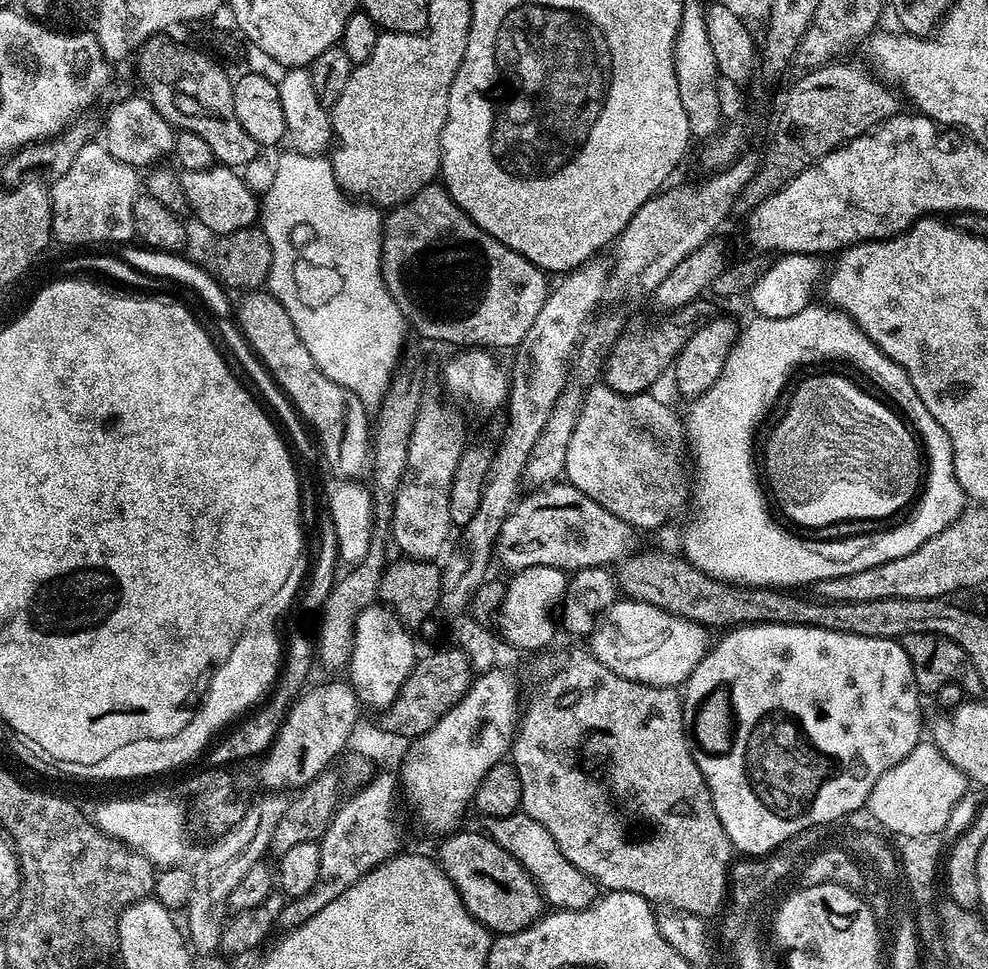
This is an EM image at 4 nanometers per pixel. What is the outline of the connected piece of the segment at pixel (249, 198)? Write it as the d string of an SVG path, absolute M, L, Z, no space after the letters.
M213 166L206 170L180 172L182 190L186 194L186 202L190 202L192 207L192 216L200 219L202 227L216 232L217 237L253 227L261 215L261 201L252 193L251 186L240 175L241 173L237 169L227 166Z

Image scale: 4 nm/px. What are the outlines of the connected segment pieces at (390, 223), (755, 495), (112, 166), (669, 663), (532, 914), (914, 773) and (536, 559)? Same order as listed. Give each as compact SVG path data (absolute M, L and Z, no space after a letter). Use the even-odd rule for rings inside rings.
M436 182L428 184L422 190L418 190L418 194L414 194L406 203L395 205L384 216L384 246L382 248L382 272L384 274L384 281L394 298L394 302L397 304L399 300L406 298L408 300L408 306L412 308L412 312L416 312L416 316L422 320L422 324L426 328L430 328L430 330L436 328L436 324L442 324L442 326L458 326L460 332L462 332L462 328L466 328L470 322L474 322L476 314L482 310L482 306L484 306L484 302L488 298L488 294L484 294L484 290L492 282L490 280L490 264L492 264L492 260L520 260L521 258L523 258L522 254L510 250L510 246L498 242L498 238L486 234L486 230L479 228L454 202L454 198L450 195L448 189Z
M809 306L803 308L798 314L790 314L790 318L766 318L765 316L756 316L752 318L752 321L750 321L745 328L743 325L742 331L737 335L736 343L733 344L730 354L726 358L726 366L722 370L722 374L718 374L718 382L714 382L714 386L710 386L710 390L706 390L706 394L695 397L695 399L689 403L692 405L689 406L688 413L683 413L682 419L684 421L686 440L690 445L691 455L692 452L696 455L694 483L690 488L692 497L690 504L693 509L696 507L696 513L693 514L692 521L684 528L684 549L682 549L682 555L684 559L689 560L695 568L702 570L706 575L712 576L715 580L724 580L727 584L747 586L749 588L800 590L803 584L814 586L826 578L842 578L850 574L858 574L860 570L870 570L870 566L882 566L882 562L894 562L894 558L906 558L906 554L914 554L914 550L918 550L918 546L922 546L922 542L934 538L934 534L942 534L942 530L946 530L946 526L950 526L962 513L964 513L964 511L966 511L966 497L964 491L962 490L962 486L958 486L958 482L954 478L954 454L950 446L950 438L946 434L946 430L942 430L942 426L938 426L938 422L934 422L934 414L930 414L930 410L926 410L926 406L922 406L922 398L918 398L918 394L914 390L914 386L910 382L906 370L902 370L902 366L898 366L898 362L886 358L886 354L882 354L882 350L878 350L878 346L874 346L874 342L870 342L868 335L865 334L845 312L839 312L837 308L831 306L823 306L824 308L816 307L817 306ZM811 360L845 360L845 362L848 363L845 365L851 366L855 371L863 372L871 383L881 388L886 394L890 394L890 398L894 398L894 402L898 402L898 406L902 406L902 410L906 410L908 419L914 422L914 426L920 435L920 440L924 444L928 475L924 481L924 493L918 502L918 506L910 514L910 518L904 520L898 526L887 528L881 532L864 532L860 536L843 536L841 540L803 540L800 536L793 536L792 533L788 531L787 527L780 525L779 528L779 526L768 517L769 505L766 503L766 496L762 491L762 484L758 479L757 469L756 472L752 469L752 435L756 432L756 423L771 410L772 403L779 398L780 391L783 390L784 383L788 380L788 375L790 375L799 364L808 364Z
M93 142L78 150L78 158L70 165L70 170L62 178L51 181L52 235L55 243L69 244L80 248L83 244L118 244L124 246L136 236L134 226L134 202L142 195L142 176L137 169L126 162L118 162L114 154L103 143Z
M618 598L600 615L590 637L590 651L614 674L659 688L676 688L692 676L692 672L708 653L709 629L703 624L670 614L646 602Z
M453 831L441 839L444 841L440 844L438 863L440 869L450 878L450 882L454 882L466 910L475 920L479 920L485 928L493 933L503 934L520 932L523 928L529 928L541 916L545 915L546 901L540 894L540 887L536 885L532 875L505 848L498 846L498 842L494 842L491 836L483 831L480 831L481 833L460 831Z
M921 742L914 746L914 750L910 750L910 754L906 754L906 758L902 758L902 762L898 762L890 770L886 770L886 774L882 774L882 778L878 778L878 782L874 786L874 790L868 795L866 805L867 811L872 811L872 816L884 828L889 828L889 833L895 834L897 837L913 836L914 834L940 834L943 828L952 820L952 811L960 804L960 799L967 794L970 789L970 781L962 770L958 770L958 766L954 766L954 762L950 762L950 758L946 758L946 754L942 754L942 750L938 750L938 746L931 742Z
M557 482L529 491L502 522L494 549L498 560L511 570L530 566L554 566L571 574L580 568L608 568L637 551L637 529L610 514L598 502L586 498L567 482Z

